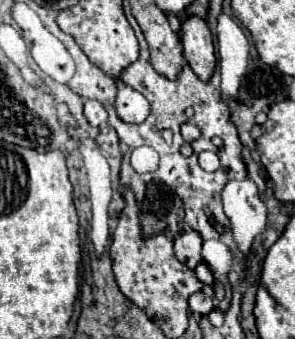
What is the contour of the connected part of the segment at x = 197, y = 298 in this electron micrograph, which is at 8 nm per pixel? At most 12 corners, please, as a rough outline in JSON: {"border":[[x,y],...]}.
{"border":[[202,291],[192,293],[190,311],[208,315],[214,301]]}

